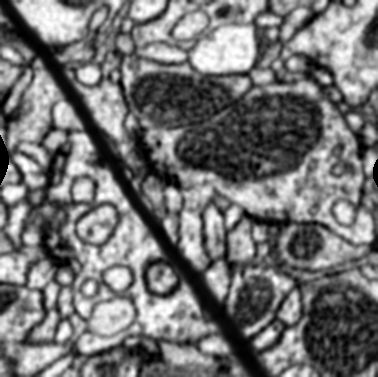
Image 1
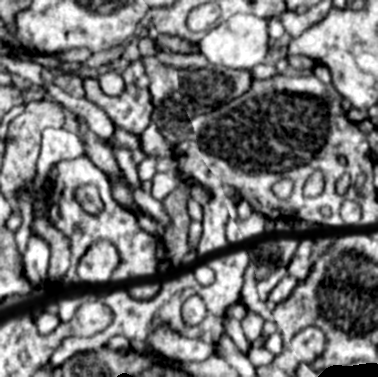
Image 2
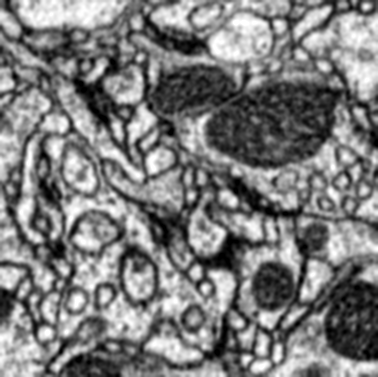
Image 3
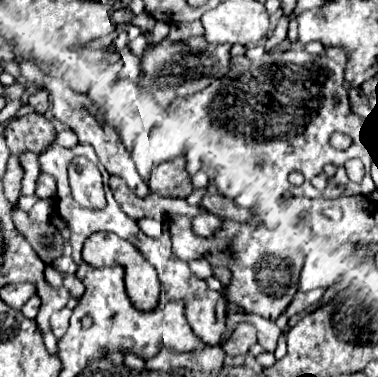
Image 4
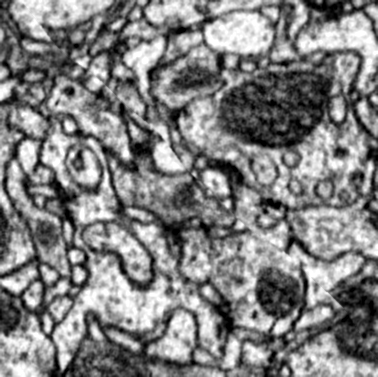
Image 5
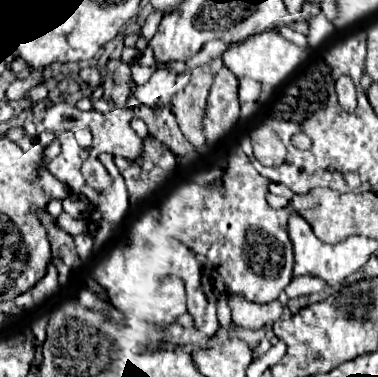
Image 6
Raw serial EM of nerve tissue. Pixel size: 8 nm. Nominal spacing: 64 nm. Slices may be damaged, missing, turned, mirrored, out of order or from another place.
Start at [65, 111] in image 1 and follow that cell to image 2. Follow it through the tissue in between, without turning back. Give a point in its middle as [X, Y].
[58, 143]

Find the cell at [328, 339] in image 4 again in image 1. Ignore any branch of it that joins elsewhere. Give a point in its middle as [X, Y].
[345, 329]

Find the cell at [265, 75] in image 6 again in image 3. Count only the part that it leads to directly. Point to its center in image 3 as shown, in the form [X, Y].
[245, 38]

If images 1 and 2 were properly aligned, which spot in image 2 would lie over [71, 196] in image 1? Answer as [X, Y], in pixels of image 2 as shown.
[68, 232]

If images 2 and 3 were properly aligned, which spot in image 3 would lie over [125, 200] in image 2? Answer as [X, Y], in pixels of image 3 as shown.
[117, 178]

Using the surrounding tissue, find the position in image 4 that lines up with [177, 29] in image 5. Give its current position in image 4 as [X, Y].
[177, 19]

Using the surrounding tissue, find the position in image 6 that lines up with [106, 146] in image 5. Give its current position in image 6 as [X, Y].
[121, 161]

